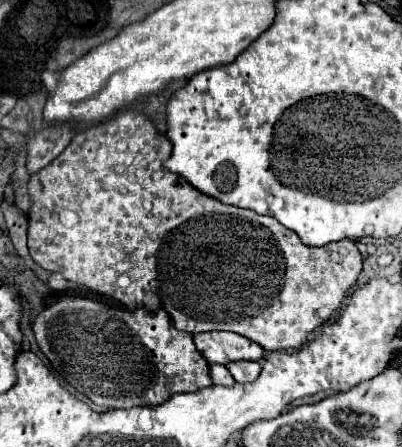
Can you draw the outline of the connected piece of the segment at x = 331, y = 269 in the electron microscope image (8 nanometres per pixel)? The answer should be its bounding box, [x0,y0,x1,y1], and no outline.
[28,110,362,352]

